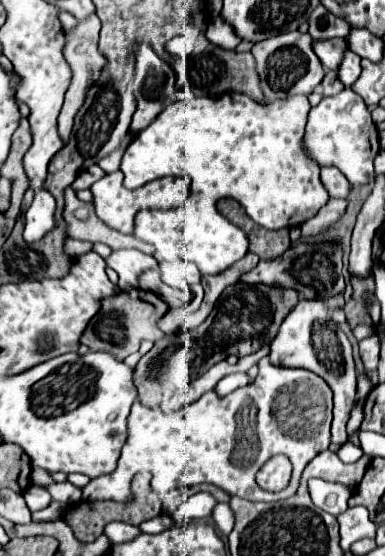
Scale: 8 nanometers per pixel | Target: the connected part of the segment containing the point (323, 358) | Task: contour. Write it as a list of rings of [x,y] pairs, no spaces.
[[[299,300],[299,304],[283,320],[279,334],[275,336],[269,348],[271,348],[269,358],[273,366],[305,368],[305,370],[311,370],[313,374],[319,374],[329,384],[329,388],[333,390],[333,402],[335,402],[331,442],[339,446],[345,444],[347,440],[345,426],[357,402],[357,368],[353,360],[351,342],[339,330],[339,326],[331,320],[325,302],[323,300]]]

